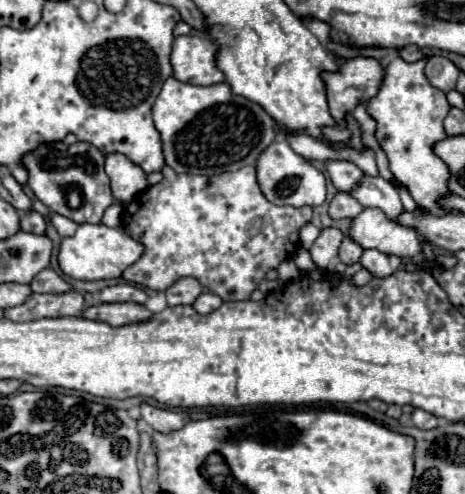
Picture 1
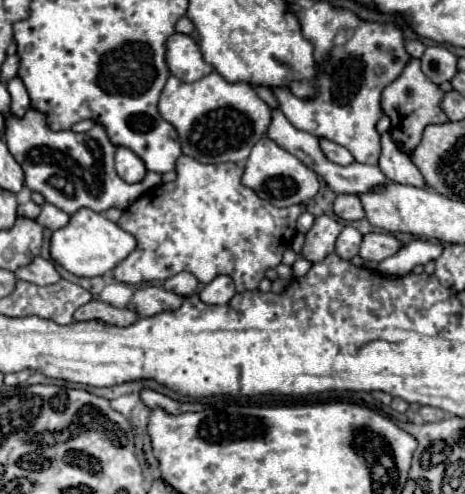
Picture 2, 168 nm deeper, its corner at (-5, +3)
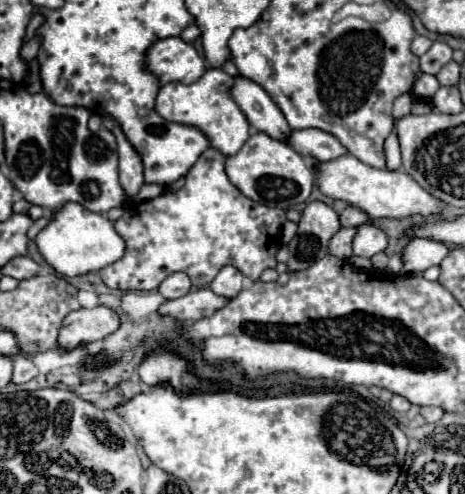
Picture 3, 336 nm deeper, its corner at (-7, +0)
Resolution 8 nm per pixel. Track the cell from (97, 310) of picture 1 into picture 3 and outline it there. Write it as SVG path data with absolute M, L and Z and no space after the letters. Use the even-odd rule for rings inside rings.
M105 305L93 309L77 309L63 319L57 343L73 349L83 343L101 341L107 335L115 333L119 325L121 325L121 317Z

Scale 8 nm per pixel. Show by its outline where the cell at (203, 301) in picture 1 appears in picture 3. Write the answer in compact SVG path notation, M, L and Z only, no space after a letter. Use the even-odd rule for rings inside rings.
M227 265L217 273L217 277L213 279L213 283L209 287L215 295L233 299L241 291L241 281L243 281L243 275L235 267Z

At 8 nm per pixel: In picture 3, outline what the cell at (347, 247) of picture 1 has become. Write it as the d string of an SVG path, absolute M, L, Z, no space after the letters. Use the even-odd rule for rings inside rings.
M345 227L345 229L339 229L339 233L335 233L335 237L331 237L331 245L329 245L329 253L347 261L351 255L353 255L353 239L355 239L355 233L357 229L353 227Z

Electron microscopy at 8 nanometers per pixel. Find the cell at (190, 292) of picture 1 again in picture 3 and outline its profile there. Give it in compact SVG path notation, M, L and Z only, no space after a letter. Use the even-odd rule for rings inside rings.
M173 273L169 275L161 285L159 285L159 293L165 299L177 299L183 297L185 293L191 291L191 279L185 273Z

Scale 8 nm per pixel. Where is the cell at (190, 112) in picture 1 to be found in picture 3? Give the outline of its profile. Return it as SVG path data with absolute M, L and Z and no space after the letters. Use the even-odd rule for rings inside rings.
M207 69L205 75L191 85L185 83L163 85L157 95L155 111L167 121L199 129L207 137L209 145L219 153L223 153L225 157L235 155L243 147L243 143L251 137L251 125L229 93L233 85L235 85L233 77L229 77L223 69Z

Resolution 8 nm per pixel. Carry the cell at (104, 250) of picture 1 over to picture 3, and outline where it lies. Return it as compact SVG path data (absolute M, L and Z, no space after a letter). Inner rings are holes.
M67 203L55 213L55 219L35 239L43 259L61 275L75 277L97 273L125 255L125 241L115 231L113 223L99 213L85 209L79 203Z

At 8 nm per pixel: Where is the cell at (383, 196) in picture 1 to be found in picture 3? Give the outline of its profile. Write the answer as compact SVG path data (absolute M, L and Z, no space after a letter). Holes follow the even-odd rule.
M239 77L235 79L235 89L231 89L231 97L235 97L237 105L247 115L255 131L265 133L277 141L287 141L293 133L281 109L273 103L273 99L265 93L261 85Z

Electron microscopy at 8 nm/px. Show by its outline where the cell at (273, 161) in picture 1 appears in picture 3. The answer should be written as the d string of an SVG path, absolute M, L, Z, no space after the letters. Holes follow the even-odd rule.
M253 133L237 155L227 157L225 171L229 181L245 197L251 197L255 203L261 203L267 207L279 207L285 211L289 207L303 205L311 195L313 183L315 183L315 175L311 167L293 147L281 141L275 141L265 133Z

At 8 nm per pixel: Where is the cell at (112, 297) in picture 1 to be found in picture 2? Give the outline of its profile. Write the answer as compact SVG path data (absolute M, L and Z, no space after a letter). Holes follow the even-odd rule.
M149 286L149 288L139 288L133 302L143 316L153 316L165 310L177 310L177 306L181 306L183 300L185 298L165 290L163 286Z

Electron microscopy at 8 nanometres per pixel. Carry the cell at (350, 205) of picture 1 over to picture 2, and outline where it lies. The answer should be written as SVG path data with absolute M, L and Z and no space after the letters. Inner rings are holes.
M339 194L333 206L335 214L343 220L361 220L365 218L365 210L361 206L361 200L353 194Z

